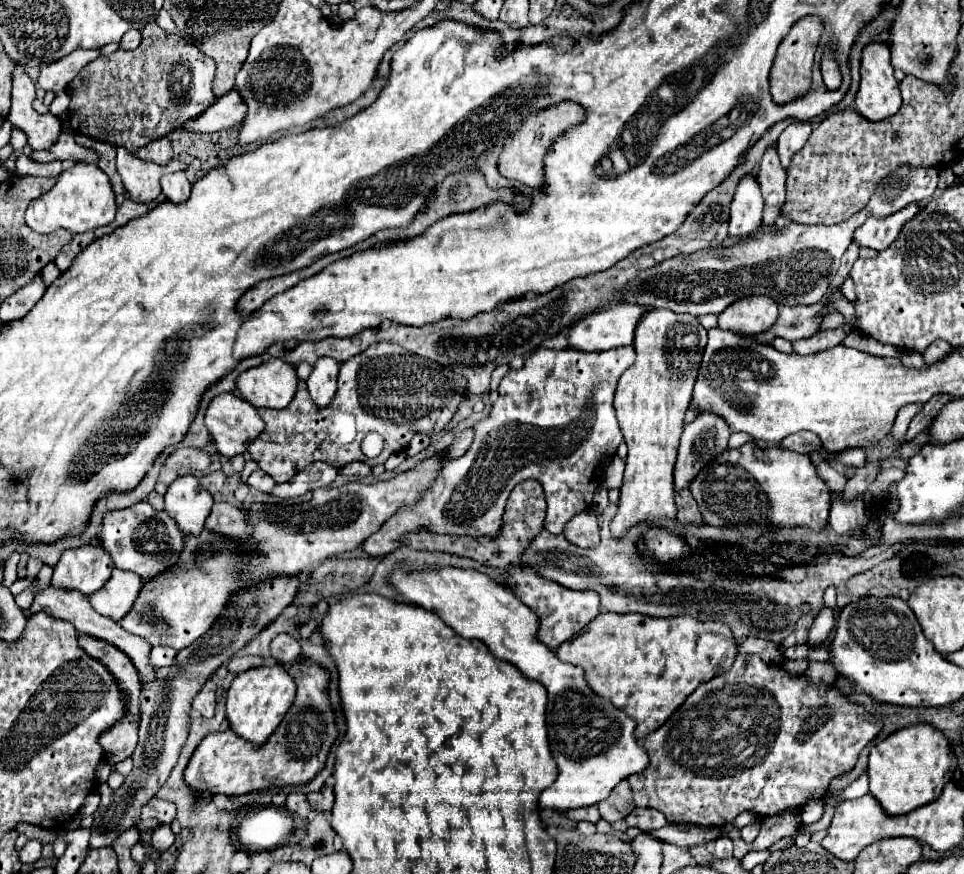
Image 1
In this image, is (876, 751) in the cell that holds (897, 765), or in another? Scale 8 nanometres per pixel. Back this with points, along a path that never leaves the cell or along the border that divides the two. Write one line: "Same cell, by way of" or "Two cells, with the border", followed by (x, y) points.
Same cell, by way of (876, 758)

